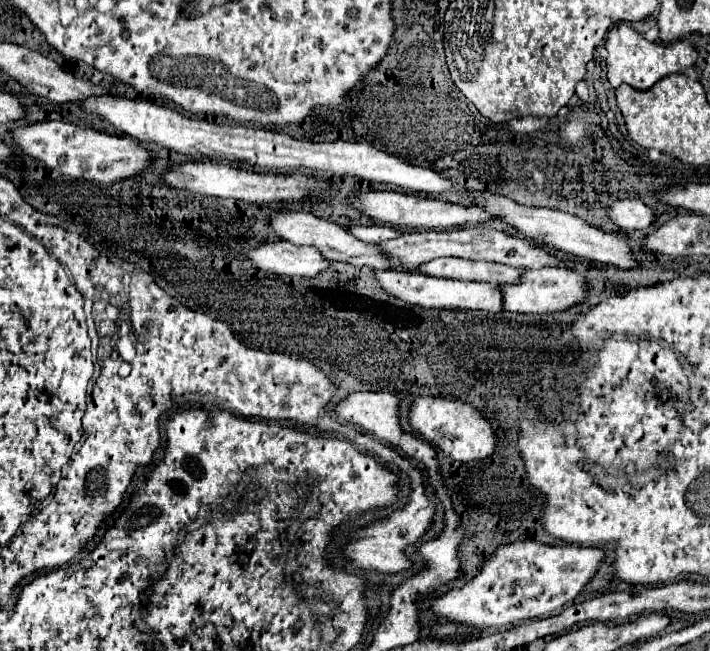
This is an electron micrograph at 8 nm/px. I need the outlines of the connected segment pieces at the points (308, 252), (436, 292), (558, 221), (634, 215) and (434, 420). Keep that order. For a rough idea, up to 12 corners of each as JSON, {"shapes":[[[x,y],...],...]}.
{"shapes":[[[264,244],[252,268],[314,278],[330,262],[314,246]],[[392,270],[386,292],[424,308],[502,312],[494,284]],[[474,194],[540,246],[616,268],[638,268],[616,232],[574,214]],[[638,198],[612,204],[618,228],[646,230],[656,212]],[[416,398],[408,416],[458,462],[494,454],[498,436],[474,404]]]}

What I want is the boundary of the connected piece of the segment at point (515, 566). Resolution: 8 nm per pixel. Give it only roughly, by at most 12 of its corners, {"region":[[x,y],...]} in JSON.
{"region":[[532,540],[434,598],[480,630],[540,618],[576,598],[606,554]]}

